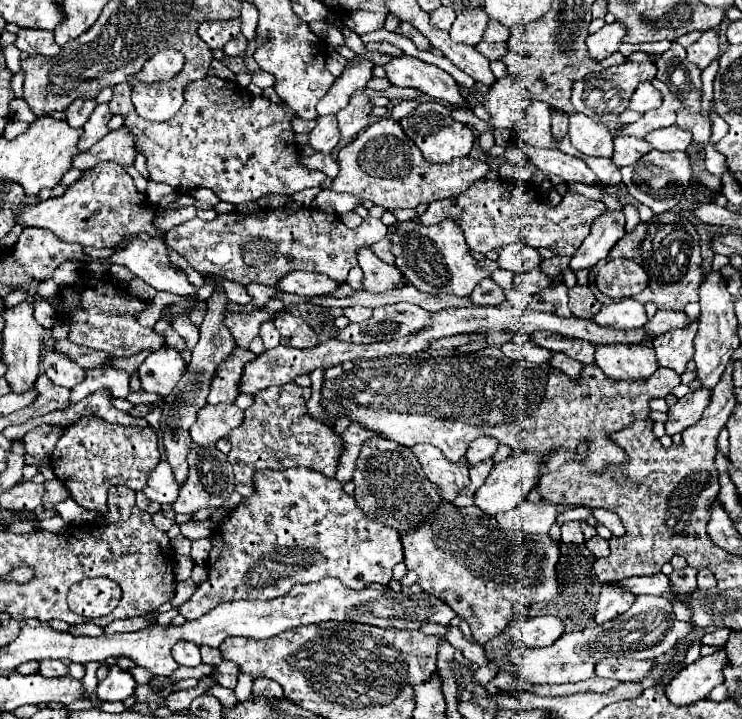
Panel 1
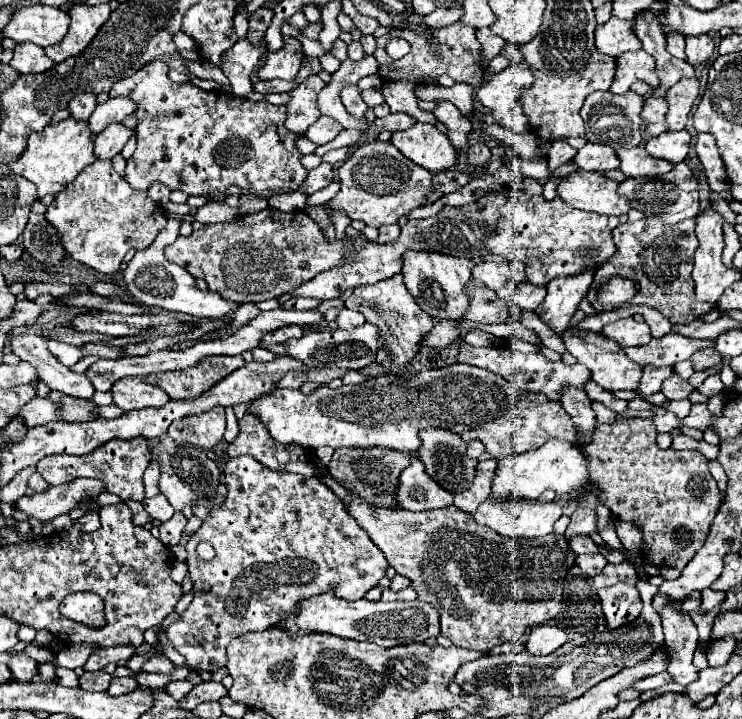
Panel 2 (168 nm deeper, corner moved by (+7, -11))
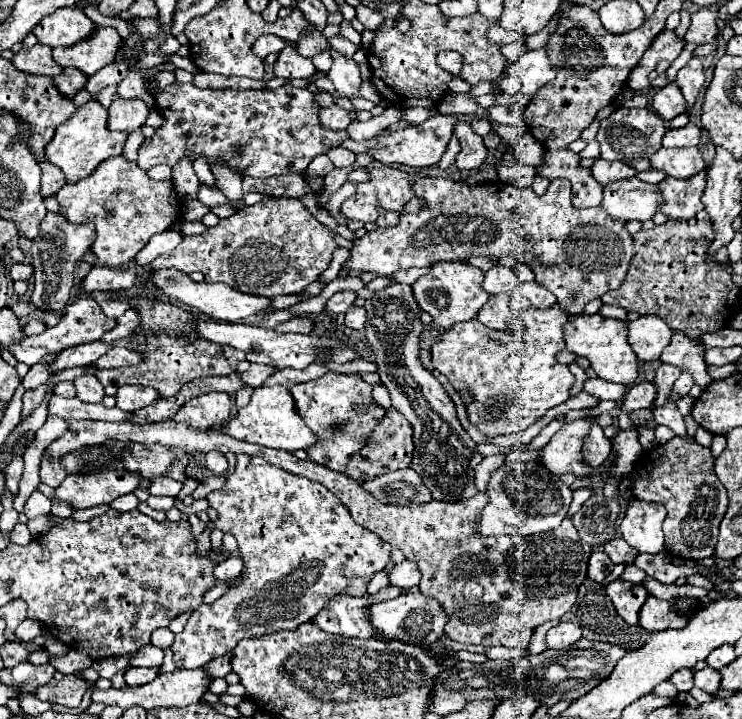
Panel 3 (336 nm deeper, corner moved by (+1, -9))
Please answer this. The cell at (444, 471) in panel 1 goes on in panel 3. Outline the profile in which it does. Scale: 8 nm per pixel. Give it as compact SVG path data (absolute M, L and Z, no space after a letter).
M409 467L363 481L361 487L367 493L371 493L375 499L379 499L387 505L405 507L405 505L413 505L413 503L431 501L431 493L427 493L427 489L423 489L421 477Z

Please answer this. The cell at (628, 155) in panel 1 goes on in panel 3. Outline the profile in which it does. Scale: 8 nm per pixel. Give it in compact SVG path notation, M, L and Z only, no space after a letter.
M685 147L685 149L659 149L655 157L651 157L653 169L665 171L669 177L675 179L689 179L705 169L703 155L699 147Z

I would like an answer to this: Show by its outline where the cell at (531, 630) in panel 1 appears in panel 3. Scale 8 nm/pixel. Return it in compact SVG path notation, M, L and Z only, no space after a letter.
M559 623L547 633L547 645L551 649L567 649L583 637L583 631L575 623Z

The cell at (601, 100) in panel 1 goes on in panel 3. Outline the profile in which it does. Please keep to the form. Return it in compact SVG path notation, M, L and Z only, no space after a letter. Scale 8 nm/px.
M617 109L611 117L601 121L597 139L601 143L601 159L607 161L623 161L631 165L635 171L651 171L651 155L661 147L661 139L667 127L661 117L651 113L649 109Z

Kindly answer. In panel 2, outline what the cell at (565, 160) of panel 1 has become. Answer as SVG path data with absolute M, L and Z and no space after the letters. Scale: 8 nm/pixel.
M585 171L569 173L557 181L557 195L571 207L619 217L629 211L629 201L617 195L615 189L617 181Z

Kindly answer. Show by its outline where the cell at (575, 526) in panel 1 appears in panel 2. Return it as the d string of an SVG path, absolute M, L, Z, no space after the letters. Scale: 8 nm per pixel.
M575 535L575 537L569 537L569 549L579 555L579 553L597 553L597 545L593 543L591 537L583 537L583 535Z

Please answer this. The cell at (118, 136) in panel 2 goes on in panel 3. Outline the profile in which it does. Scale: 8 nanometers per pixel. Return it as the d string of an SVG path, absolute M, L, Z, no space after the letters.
M115 95L109 111L111 111L109 113L109 129L127 131L127 133L141 127L149 115L149 109L143 99L125 101L119 95Z

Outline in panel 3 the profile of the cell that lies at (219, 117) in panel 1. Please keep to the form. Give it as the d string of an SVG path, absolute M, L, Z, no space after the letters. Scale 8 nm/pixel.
M193 83L169 85L155 95L165 125L139 147L137 165L151 169L159 163L175 165L183 155L205 155L207 161L221 159L231 169L251 177L275 177L305 171L315 155L327 153L349 139L347 131L331 131L319 123L317 103L309 89L199 89Z

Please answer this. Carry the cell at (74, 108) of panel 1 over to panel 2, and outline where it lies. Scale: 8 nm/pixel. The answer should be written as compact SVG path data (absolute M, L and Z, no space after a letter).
M75 95L75 97L69 101L71 117L77 119L77 121L87 121L89 115L93 113L95 105L97 105L95 95Z

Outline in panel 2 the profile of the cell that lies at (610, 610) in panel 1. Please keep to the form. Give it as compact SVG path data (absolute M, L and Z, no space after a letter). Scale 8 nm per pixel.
M617 583L613 587L599 589L599 599L601 599L603 615L605 615L609 629L635 621L643 607L637 587L625 585L625 583Z

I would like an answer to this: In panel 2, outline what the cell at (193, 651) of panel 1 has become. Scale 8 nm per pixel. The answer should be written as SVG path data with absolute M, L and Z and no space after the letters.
M155 655L153 659L149 659L145 665L143 665L143 671L147 673L173 673L175 671L175 663L171 663L165 655Z

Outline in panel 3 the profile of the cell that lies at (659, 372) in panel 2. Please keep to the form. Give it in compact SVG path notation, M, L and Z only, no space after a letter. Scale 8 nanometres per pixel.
M643 381L643 383L633 385L625 393L625 399L621 403L621 411L633 413L639 409L653 409L653 403L655 403L655 387L653 387L653 383Z

